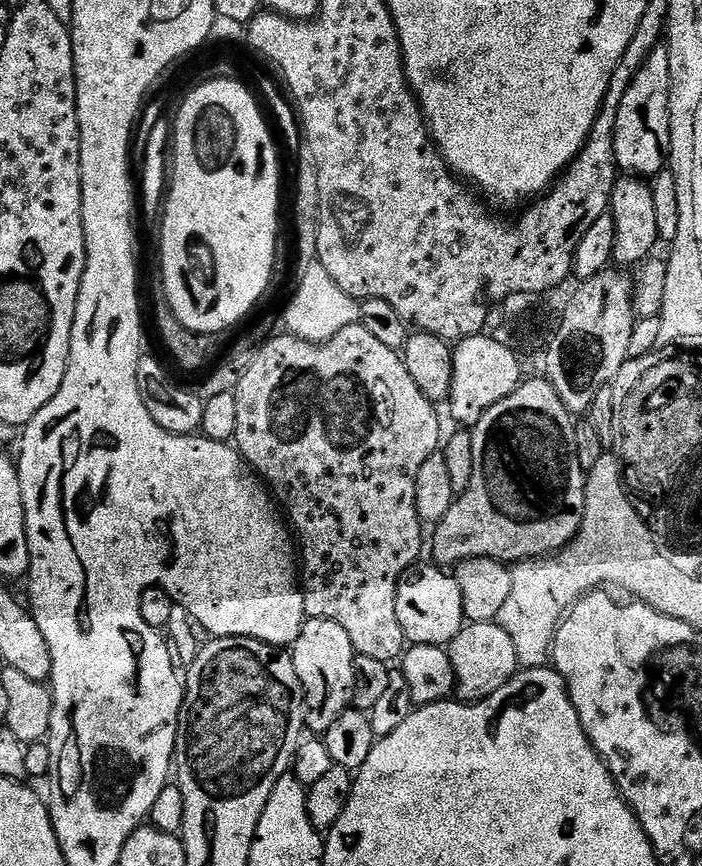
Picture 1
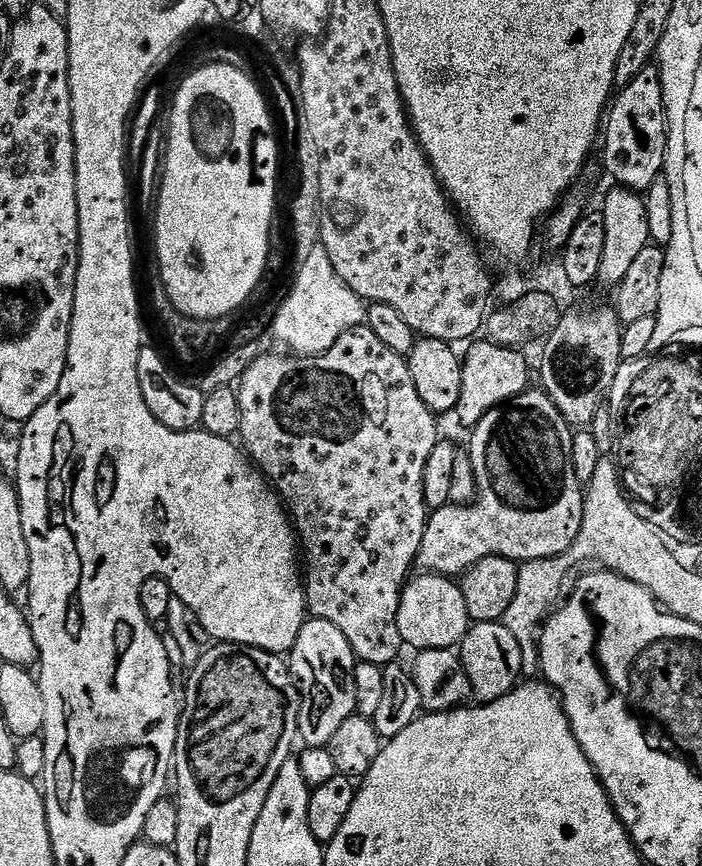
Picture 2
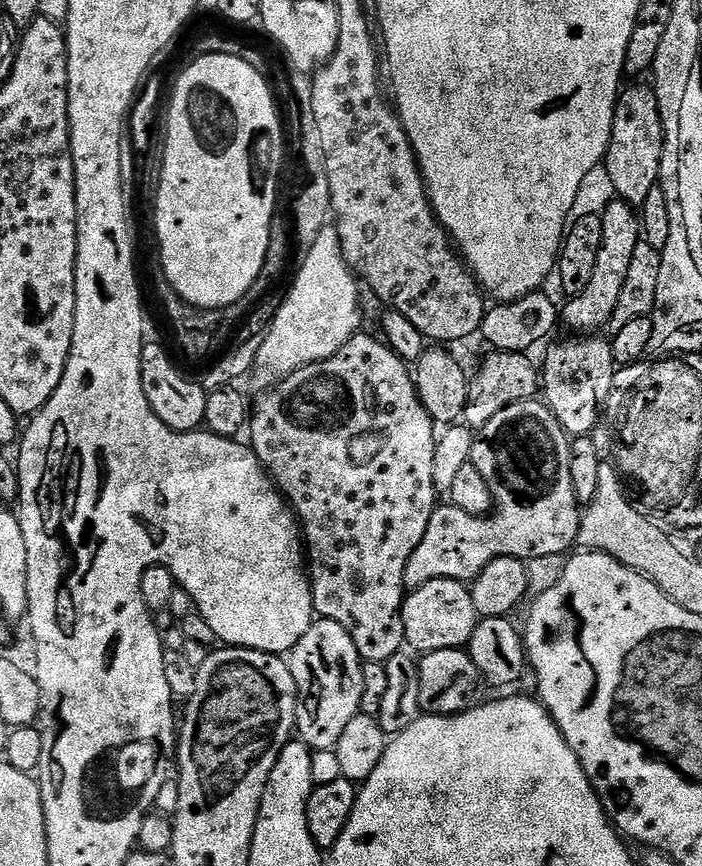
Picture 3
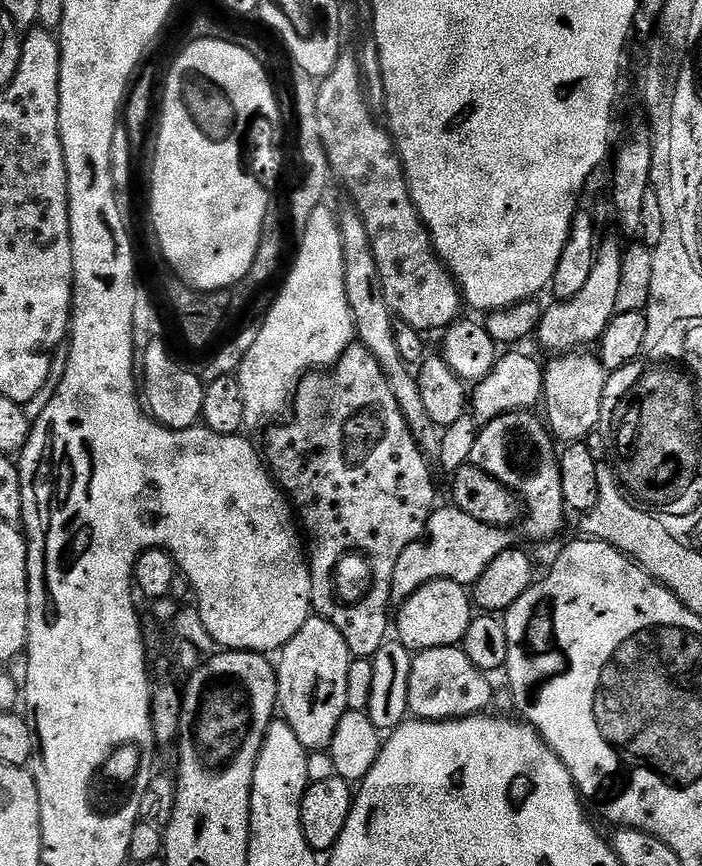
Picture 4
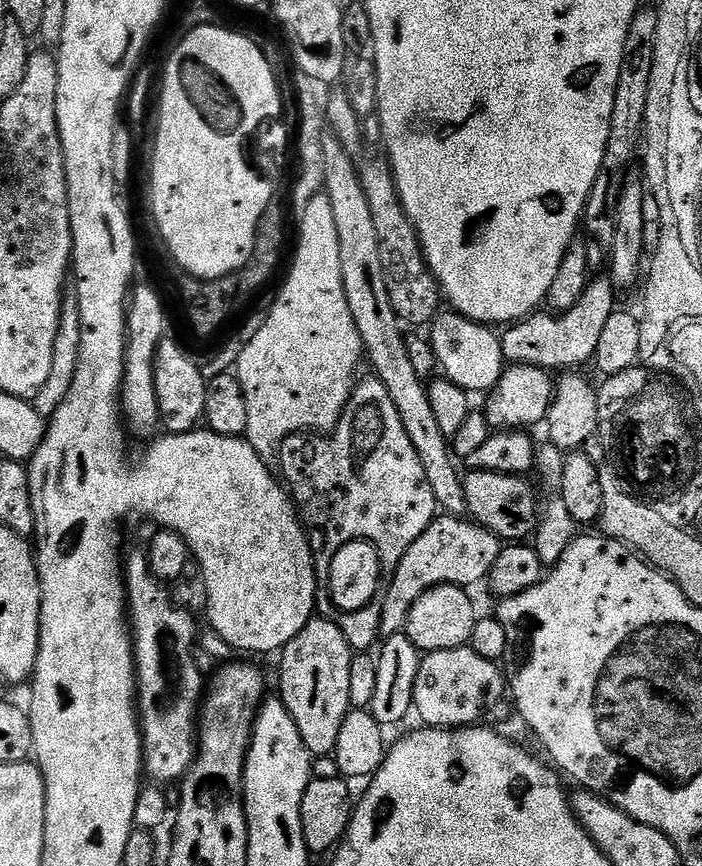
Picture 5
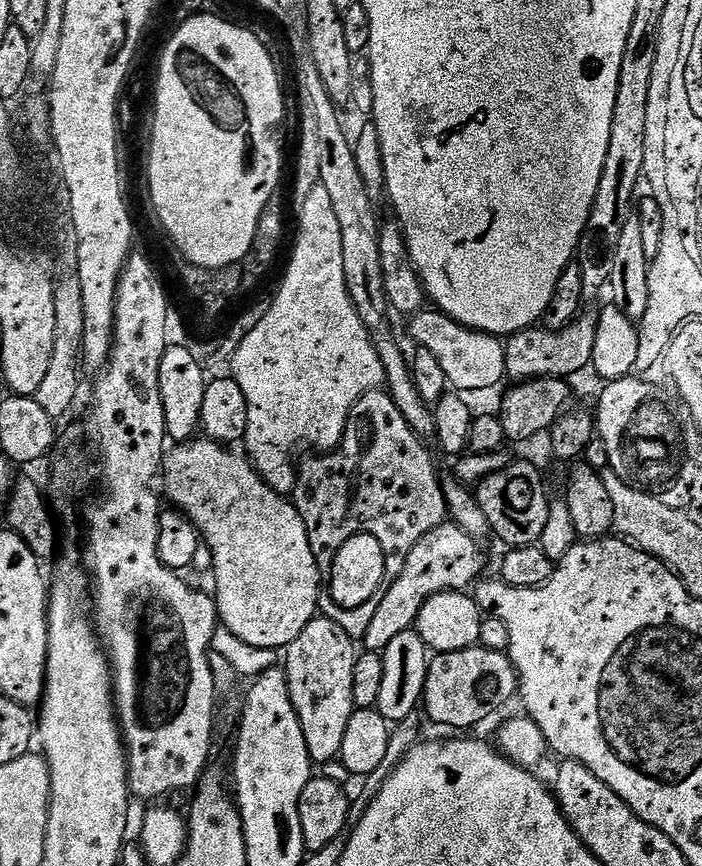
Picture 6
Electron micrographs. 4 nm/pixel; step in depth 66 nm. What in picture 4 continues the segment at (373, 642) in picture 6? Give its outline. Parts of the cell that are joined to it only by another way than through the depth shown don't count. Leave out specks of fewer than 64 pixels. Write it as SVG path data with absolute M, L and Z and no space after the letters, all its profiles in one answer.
M455 506L447 507L437 507L428 519L423 537L402 550L402 558L398 558L392 579L393 605L403 604L431 580L453 580L465 586L475 585L486 566L490 566L490 562L510 546L509 529L483 524Z

